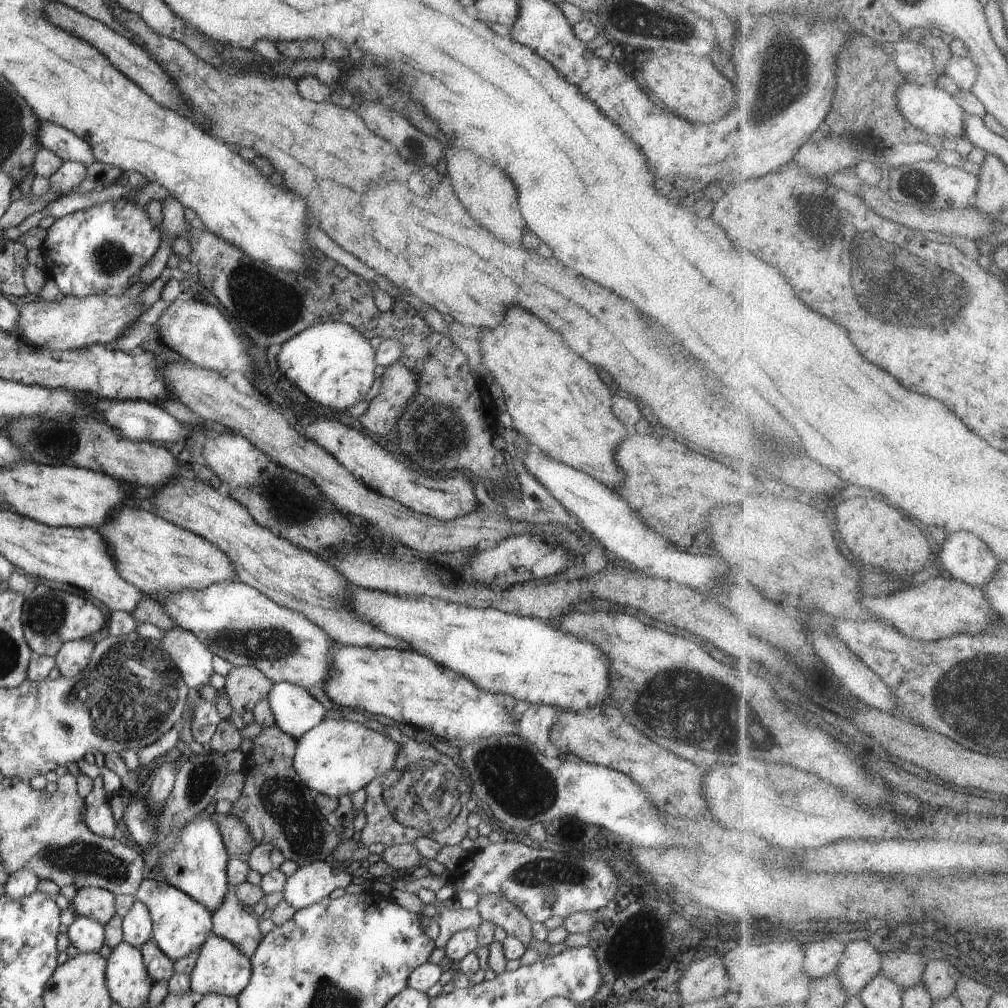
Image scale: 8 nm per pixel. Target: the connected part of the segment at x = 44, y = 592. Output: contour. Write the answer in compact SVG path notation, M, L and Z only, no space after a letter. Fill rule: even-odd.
M40 584L32 594L30 592L32 587L25 594L22 622L24 640L34 655L54 657L62 644L95 634L106 622L104 612L80 596L54 590L46 584Z

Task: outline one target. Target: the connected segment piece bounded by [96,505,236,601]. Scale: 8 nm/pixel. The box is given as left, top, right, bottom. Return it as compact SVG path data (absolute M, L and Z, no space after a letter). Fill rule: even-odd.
M138 505L120 508L120 514L114 514L114 518L96 530L106 538L118 574L146 596L158 601L172 592L204 590L212 584L236 581L232 560L218 546L193 532L166 522Z

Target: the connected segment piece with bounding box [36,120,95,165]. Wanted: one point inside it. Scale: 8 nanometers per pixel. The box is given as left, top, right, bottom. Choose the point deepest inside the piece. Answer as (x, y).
(56, 138)

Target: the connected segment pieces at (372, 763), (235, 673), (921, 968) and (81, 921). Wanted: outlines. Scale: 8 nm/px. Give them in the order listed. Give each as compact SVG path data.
M325 718L297 739L293 766L308 788L338 799L368 786L380 774L392 770L400 745L362 724Z
M233 666L225 676L222 691L228 695L233 712L243 715L252 712L260 700L266 700L272 687L273 682L257 668Z
M896 950L896 952L884 954L882 973L890 976L894 982L898 982L903 989L907 990L923 983L928 962L930 959L923 954L918 954L918 952Z
M76 916L76 920L65 930L69 936L69 942L80 952L98 953L104 946L105 926L92 918Z

